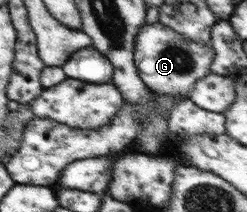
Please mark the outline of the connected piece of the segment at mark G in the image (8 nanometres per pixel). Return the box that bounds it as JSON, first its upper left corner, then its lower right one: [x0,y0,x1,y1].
[134,21,214,98]

